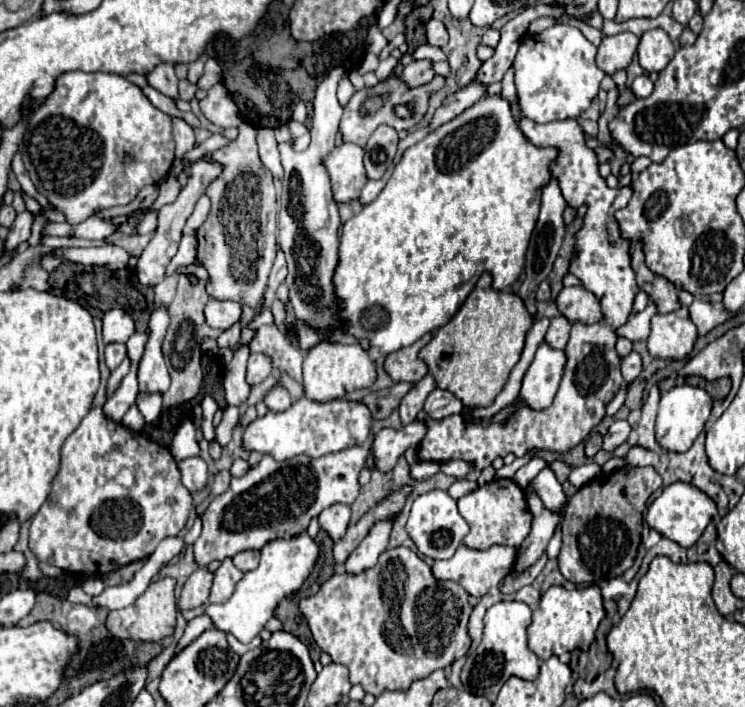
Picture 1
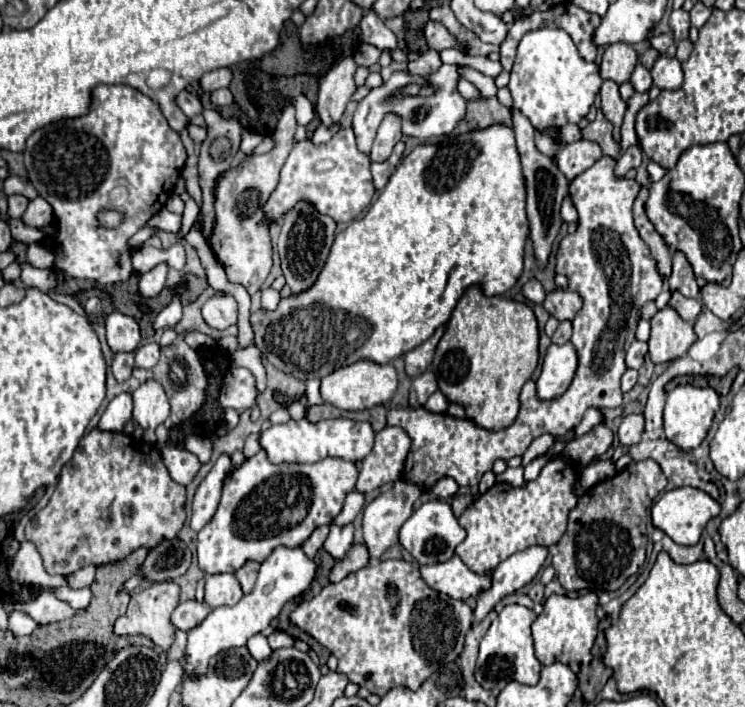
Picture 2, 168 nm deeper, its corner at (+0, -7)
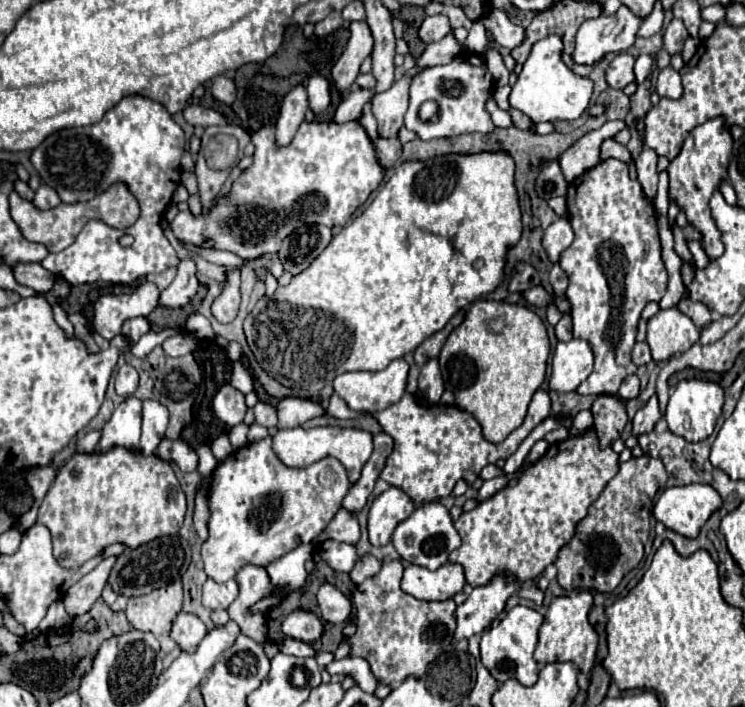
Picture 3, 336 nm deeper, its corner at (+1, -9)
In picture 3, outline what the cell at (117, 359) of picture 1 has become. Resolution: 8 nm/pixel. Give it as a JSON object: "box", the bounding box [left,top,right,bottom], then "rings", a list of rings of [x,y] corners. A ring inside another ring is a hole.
{"box":[116,365,138,397],"rings":[[[122,365],[116,373],[116,393],[128,397],[138,387],[138,371],[132,365]]]}

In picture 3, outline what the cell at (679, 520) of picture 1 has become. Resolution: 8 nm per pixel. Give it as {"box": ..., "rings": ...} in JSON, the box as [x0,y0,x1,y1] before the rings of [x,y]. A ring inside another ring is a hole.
{"box":[654,483,722,537],"rings":[[[692,483],[666,489],[654,505],[654,517],[684,537],[696,537],[708,517],[722,507],[722,497],[712,485]]]}

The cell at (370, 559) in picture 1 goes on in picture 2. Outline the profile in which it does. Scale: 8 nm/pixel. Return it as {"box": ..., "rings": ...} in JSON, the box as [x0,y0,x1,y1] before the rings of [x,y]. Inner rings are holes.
{"box":[363,479,423,559],"rings":[[[399,479],[393,489],[381,493],[377,499],[373,499],[363,513],[363,537],[365,537],[365,545],[367,551],[371,555],[371,559],[379,559],[387,549],[391,549],[397,539],[399,539],[399,527],[403,527],[403,523],[409,519],[411,511],[413,511],[413,503],[423,495],[423,491],[419,491],[419,487],[415,487],[415,483],[403,483],[403,479]]]}

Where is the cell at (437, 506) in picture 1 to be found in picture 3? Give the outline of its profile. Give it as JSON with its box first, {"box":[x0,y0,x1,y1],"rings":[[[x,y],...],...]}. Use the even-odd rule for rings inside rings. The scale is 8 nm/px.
{"box":[392,501,460,571],"rings":[[[432,501],[432,503],[424,503],[420,507],[416,507],[408,519],[398,523],[398,527],[392,535],[392,543],[404,561],[422,565],[422,567],[434,571],[448,561],[448,555],[456,547],[460,547],[460,535],[454,529],[448,509],[444,505],[440,505],[438,501]]]}

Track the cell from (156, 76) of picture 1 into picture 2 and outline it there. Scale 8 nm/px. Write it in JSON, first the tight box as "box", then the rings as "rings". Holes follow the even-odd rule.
{"box":[175,91,203,117],"rings":[[[181,91],[181,93],[175,97],[175,101],[177,101],[179,109],[181,109],[187,117],[193,117],[193,115],[201,113],[201,109],[203,109],[199,97],[195,97],[195,95],[187,93],[187,91]]]}

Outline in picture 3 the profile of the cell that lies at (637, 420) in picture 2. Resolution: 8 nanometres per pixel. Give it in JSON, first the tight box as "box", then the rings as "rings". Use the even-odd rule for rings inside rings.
{"box":[634,395,660,435],"rings":[[[652,395],[650,401],[636,413],[634,417],[634,435],[642,435],[642,433],[650,433],[654,429],[654,425],[660,419],[660,407],[658,407],[658,395]]]}

